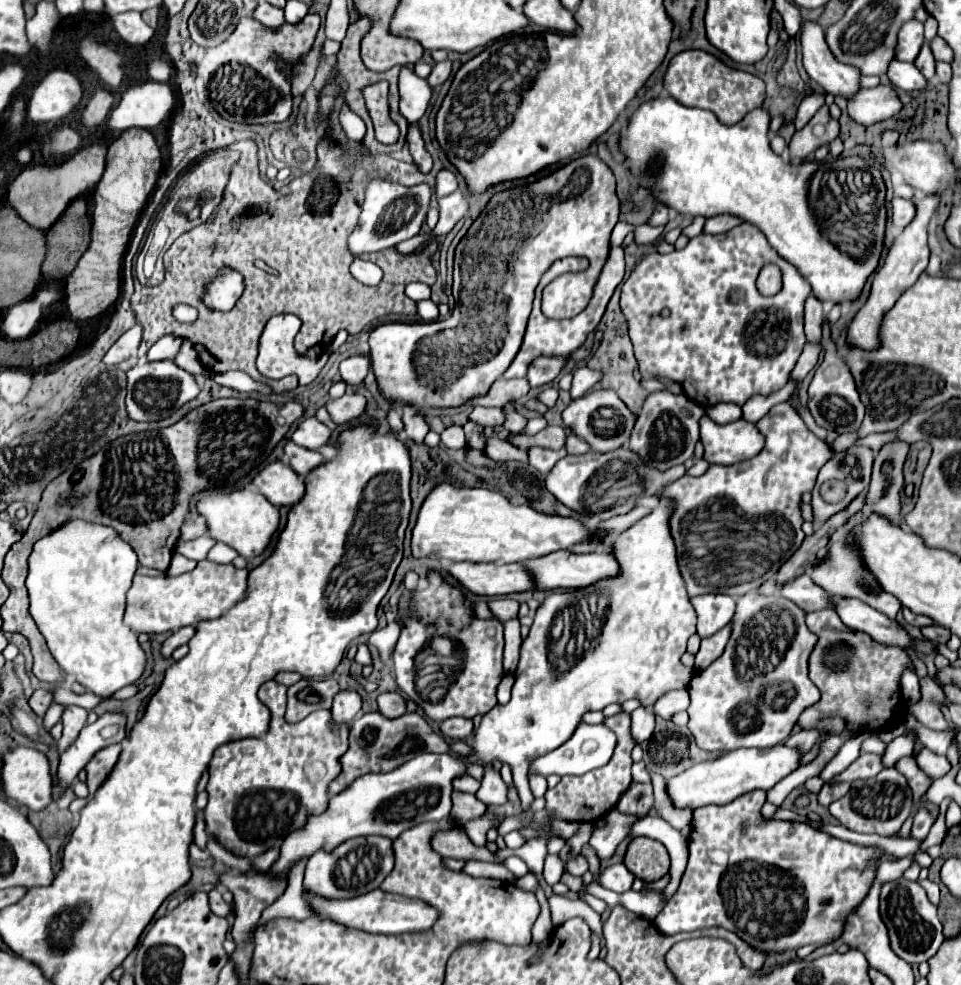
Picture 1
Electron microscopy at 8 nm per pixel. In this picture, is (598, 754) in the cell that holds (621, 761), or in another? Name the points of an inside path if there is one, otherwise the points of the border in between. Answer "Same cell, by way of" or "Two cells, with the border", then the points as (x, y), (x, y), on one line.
Two cells, with the border (562, 777), (587, 774), (592, 770), (596, 770), (596, 768), (605, 766), (612, 759), (617, 738), (612, 730), (603, 723)

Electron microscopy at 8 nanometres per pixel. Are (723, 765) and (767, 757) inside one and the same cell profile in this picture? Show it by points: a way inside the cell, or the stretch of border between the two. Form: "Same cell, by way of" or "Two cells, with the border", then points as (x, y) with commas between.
Same cell, by way of (745, 766)

